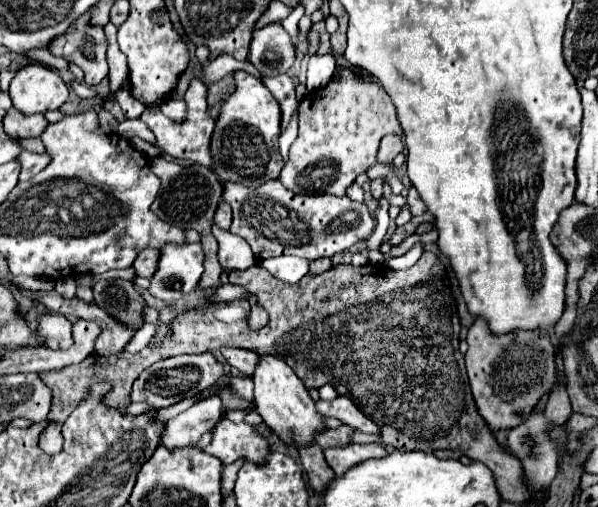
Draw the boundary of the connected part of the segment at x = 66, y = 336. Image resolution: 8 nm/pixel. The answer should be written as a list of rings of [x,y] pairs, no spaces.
[[[44,313],[38,317],[36,335],[50,349],[68,349],[72,345],[72,323],[64,315]]]

